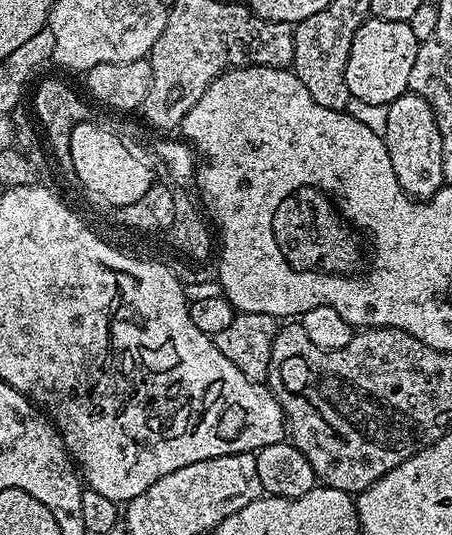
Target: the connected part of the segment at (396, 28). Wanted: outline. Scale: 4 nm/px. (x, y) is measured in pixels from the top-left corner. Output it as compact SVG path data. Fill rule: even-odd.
M368 18L353 35L353 42L349 49L349 58L345 64L345 83L349 88L351 98L359 98L364 102L389 105L404 92L408 91L407 83L409 74L413 71L413 62L417 62L420 37L415 37L415 32L408 22L385 22Z

